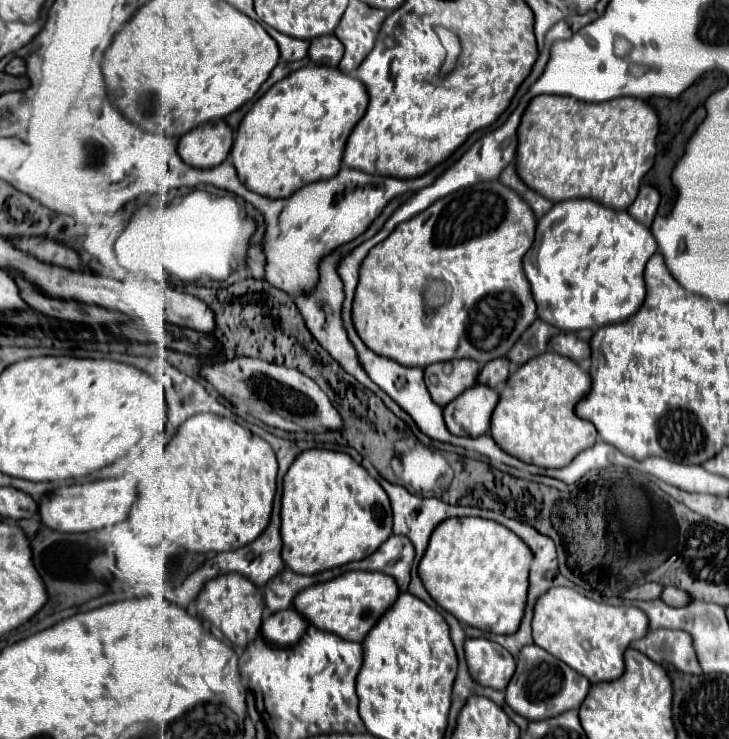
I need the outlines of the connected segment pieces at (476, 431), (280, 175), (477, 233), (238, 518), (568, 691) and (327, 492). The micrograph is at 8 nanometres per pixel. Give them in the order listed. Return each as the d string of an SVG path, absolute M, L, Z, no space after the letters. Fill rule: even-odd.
M474 384L462 396L444 406L444 420L456 436L482 436L490 430L490 418L498 404L498 390Z
M304 66L292 72L256 100L240 122L230 152L240 180L252 192L286 198L304 184L336 176L342 166L346 140L364 116L366 106L366 86L338 68Z
M500 180L462 188L434 202L430 208L426 208L426 212L420 212L408 222L402 222L382 244L374 246L362 262L360 282L352 308L356 332L362 336L364 344L370 346L370 350L378 352L380 356L392 358L402 366L426 368L428 364L454 360L458 356L478 360L480 364L502 358L522 336L522 332L538 318L530 282L522 268L522 258L534 242L536 222L538 220L532 208L512 188L500 184ZM436 278L446 280L452 286L452 298L448 304L440 306L434 312L432 322L426 326L422 324L422 290L428 280Z
M196 414L192 416L190 420L186 420L182 424L182 428L174 434L174 438L168 442L166 446L166 452L164 452L164 460L158 468L158 476L160 476L160 490L162 490L162 496L164 496L164 502L162 502L162 528L164 528L164 536L190 550L190 552L228 552L228 550L238 550L250 542L254 542L262 532L264 528L268 526L270 522L270 514L272 514L272 502L274 502L274 494L276 494L276 474L278 474L278 462L276 462L276 454L274 450L270 448L270 444L266 440L262 440L260 436L252 434L248 428L240 426L238 422L230 420L230 418L222 418L218 414Z
M536 644L522 648L518 656L518 668L506 688L506 702L514 712L524 716L526 720L546 720L550 716L558 716L562 712L580 708L586 694L590 690L588 678L572 670L568 664L562 662L562 680L560 680L560 660L542 650Z
M304 450L288 474L282 492L282 558L296 574L318 574L334 566L362 560L392 536L392 508L384 488L352 456L334 450Z

